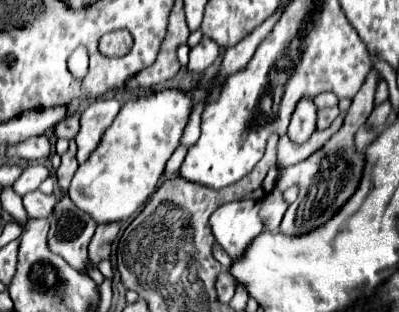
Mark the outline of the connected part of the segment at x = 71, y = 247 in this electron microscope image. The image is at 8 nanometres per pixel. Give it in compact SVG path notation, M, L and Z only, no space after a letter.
M63 196L53 210L51 230L49 230L49 248L53 254L61 256L71 268L87 274L97 286L103 282L103 274L91 266L87 256L87 246L95 234L95 220L89 214L81 212L69 196Z

